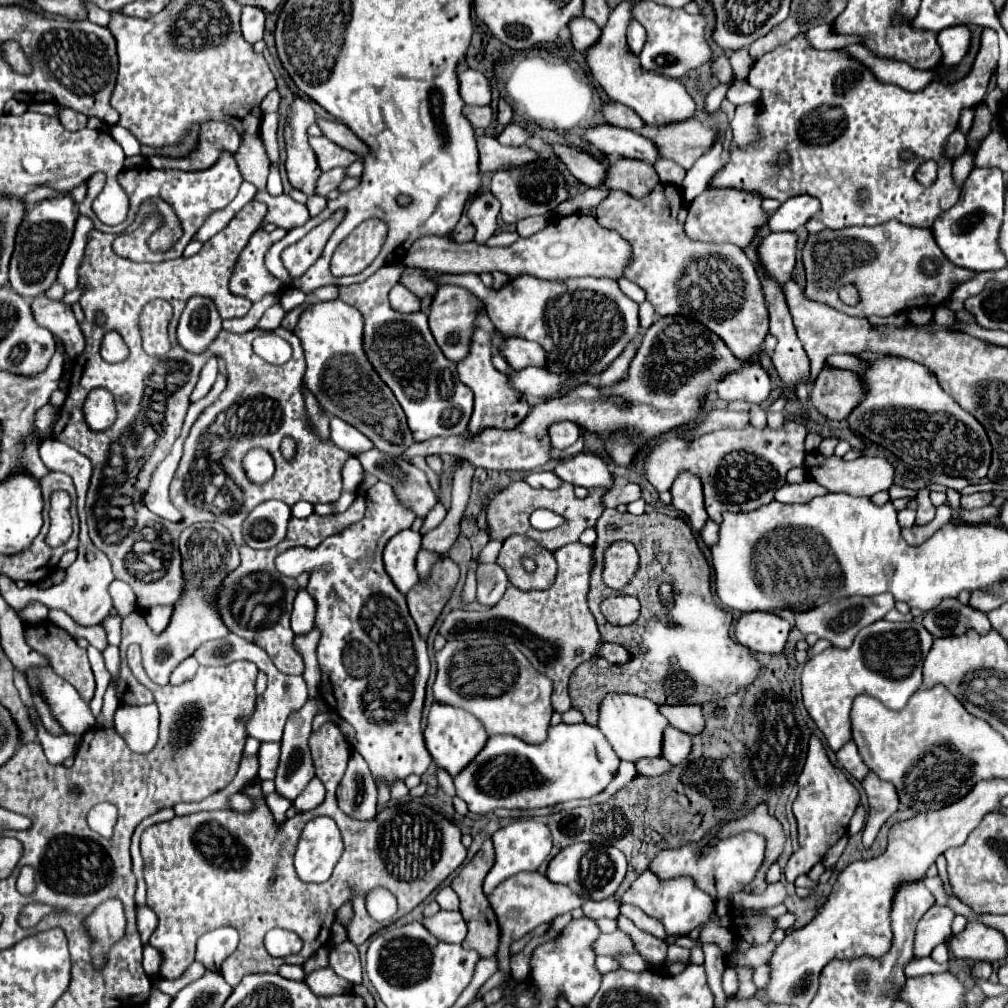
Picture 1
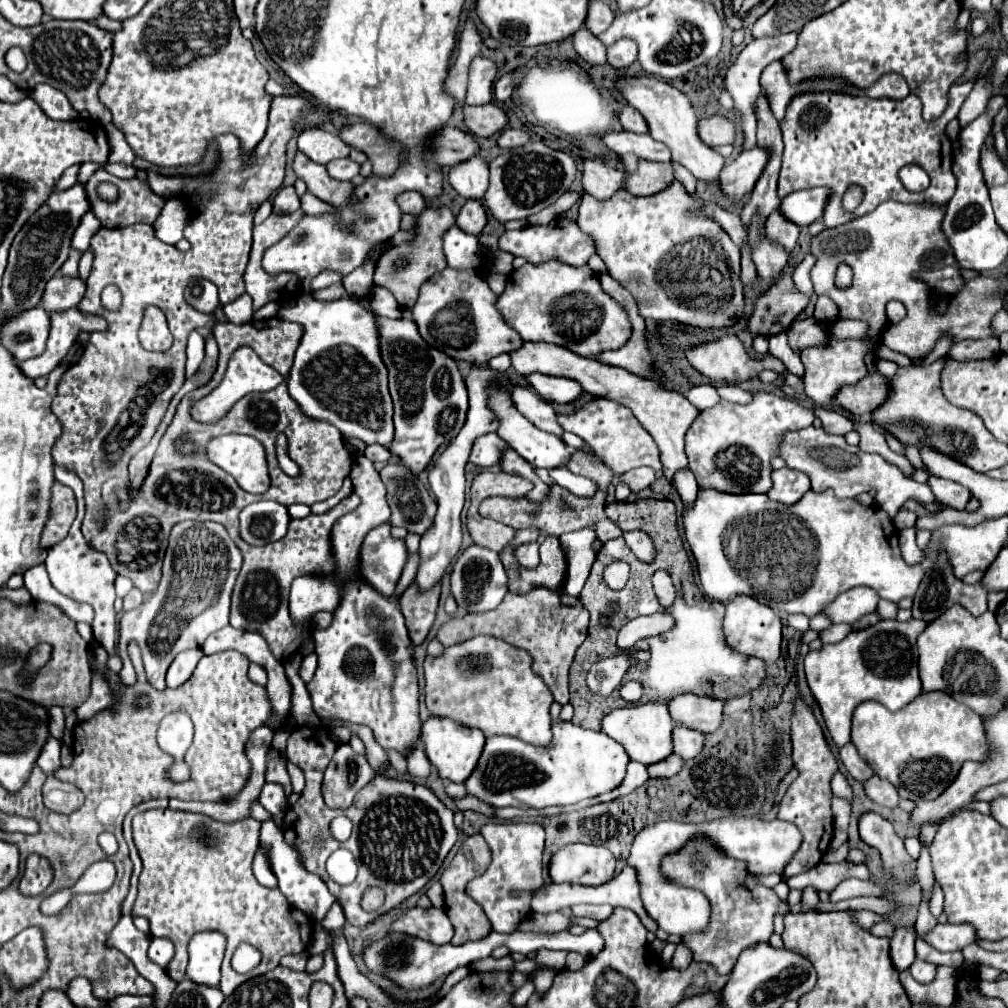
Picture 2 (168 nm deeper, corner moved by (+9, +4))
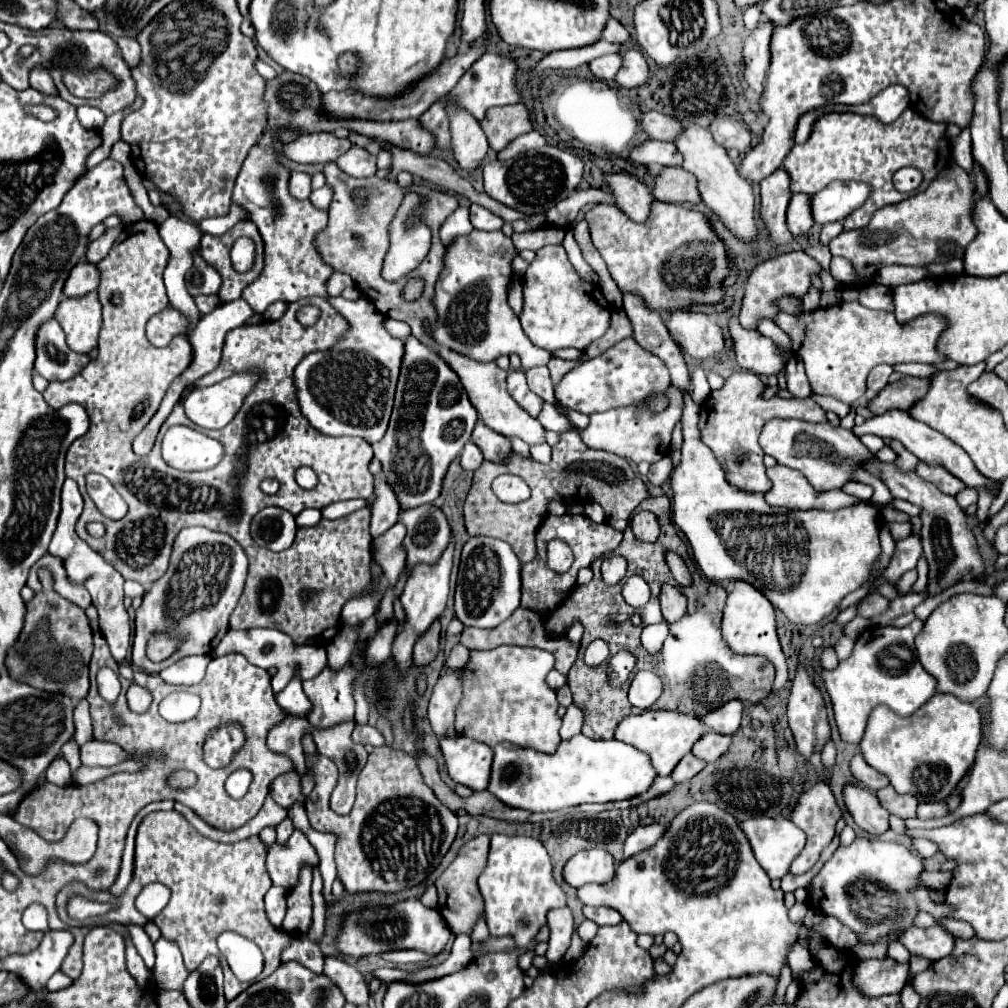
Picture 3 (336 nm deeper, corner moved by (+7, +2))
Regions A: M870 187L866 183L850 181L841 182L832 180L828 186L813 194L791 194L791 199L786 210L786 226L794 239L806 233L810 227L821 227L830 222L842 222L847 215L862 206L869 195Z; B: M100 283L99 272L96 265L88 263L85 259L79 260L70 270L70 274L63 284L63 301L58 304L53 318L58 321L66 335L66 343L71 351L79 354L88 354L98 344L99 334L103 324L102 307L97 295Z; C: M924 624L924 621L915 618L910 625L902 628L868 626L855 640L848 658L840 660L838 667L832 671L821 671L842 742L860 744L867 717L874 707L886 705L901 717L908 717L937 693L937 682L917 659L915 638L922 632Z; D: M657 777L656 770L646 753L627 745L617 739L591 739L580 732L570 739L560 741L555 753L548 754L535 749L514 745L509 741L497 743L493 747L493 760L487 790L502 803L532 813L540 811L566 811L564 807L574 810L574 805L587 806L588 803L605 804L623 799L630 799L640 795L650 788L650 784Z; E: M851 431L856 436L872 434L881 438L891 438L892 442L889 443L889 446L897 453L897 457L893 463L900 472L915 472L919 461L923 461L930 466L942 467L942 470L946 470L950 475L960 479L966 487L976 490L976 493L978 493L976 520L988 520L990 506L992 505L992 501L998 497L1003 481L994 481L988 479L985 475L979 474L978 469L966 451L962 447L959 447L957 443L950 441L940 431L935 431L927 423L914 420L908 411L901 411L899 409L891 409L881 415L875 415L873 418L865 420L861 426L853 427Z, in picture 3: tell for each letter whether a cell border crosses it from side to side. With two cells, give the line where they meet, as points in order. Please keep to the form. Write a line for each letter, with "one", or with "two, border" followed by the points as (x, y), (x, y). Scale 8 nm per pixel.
A: two, border (811, 194), (809, 197), (809, 210), (812, 220), (816, 225)
B: two, border (96, 290), (94, 289), (80, 296), (64, 297)
C: one
D: one
E: two, border (892, 440), (898, 440), (919, 460)

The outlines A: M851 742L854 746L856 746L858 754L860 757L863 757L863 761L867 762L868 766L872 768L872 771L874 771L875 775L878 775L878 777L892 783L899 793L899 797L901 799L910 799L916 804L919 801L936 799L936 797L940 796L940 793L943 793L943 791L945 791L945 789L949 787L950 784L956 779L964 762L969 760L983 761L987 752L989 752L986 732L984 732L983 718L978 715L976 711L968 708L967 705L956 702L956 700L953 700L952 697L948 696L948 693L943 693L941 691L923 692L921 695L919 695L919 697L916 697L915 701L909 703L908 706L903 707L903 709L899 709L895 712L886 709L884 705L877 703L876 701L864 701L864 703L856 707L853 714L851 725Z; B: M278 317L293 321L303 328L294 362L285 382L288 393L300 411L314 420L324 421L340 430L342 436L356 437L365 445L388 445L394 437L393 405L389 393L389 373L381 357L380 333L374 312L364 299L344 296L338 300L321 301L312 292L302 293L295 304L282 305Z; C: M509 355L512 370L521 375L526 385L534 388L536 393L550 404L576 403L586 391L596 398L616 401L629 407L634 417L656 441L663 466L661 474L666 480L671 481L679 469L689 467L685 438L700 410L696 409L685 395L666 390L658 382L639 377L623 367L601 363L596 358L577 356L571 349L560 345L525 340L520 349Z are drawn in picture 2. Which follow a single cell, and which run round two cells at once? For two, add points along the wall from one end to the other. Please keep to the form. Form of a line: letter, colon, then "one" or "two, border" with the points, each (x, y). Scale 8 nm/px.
A: one
B: one
C: two, border (523, 377), (531, 372), (563, 376), (575, 380), (584, 391)

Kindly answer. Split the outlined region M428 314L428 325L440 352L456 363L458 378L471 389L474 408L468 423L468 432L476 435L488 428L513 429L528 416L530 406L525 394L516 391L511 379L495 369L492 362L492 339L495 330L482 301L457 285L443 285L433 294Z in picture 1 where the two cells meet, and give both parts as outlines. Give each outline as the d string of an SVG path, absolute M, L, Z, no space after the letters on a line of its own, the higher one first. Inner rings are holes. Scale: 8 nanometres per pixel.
M457 285L438 287L433 295L433 301L427 311L431 334L433 334L444 357L452 363L457 363L464 360L464 357L469 354L469 344L472 340L476 313L480 308L484 308L484 304L469 290Z
M485 308L477 310L472 340L469 344L469 354L464 360L456 363L458 378L466 387L471 389L474 396L474 408L468 423L468 432L476 435L488 428L513 429L520 425L521 420L528 416L530 406L525 399L525 394L516 391L511 379L506 374L495 369L492 362L492 339L495 327L487 316Z

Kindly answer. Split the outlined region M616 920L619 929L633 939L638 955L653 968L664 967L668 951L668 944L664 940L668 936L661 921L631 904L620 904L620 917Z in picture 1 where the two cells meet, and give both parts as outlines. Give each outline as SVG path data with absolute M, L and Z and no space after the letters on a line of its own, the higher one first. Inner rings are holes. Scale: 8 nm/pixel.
M620 904L620 915L629 918L636 927L654 935L654 937L658 937L658 939L665 940L668 937L661 921L647 915L640 907L631 904Z
M620 915L616 920L618 921L619 929L633 939L638 955L641 955L653 968L656 966L664 967L668 944L663 939L658 939L658 937L642 931L624 915Z

